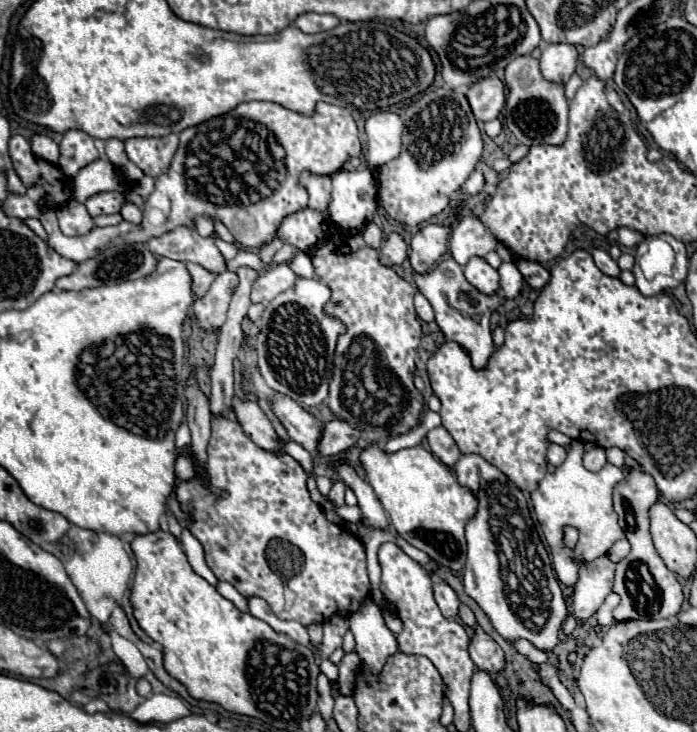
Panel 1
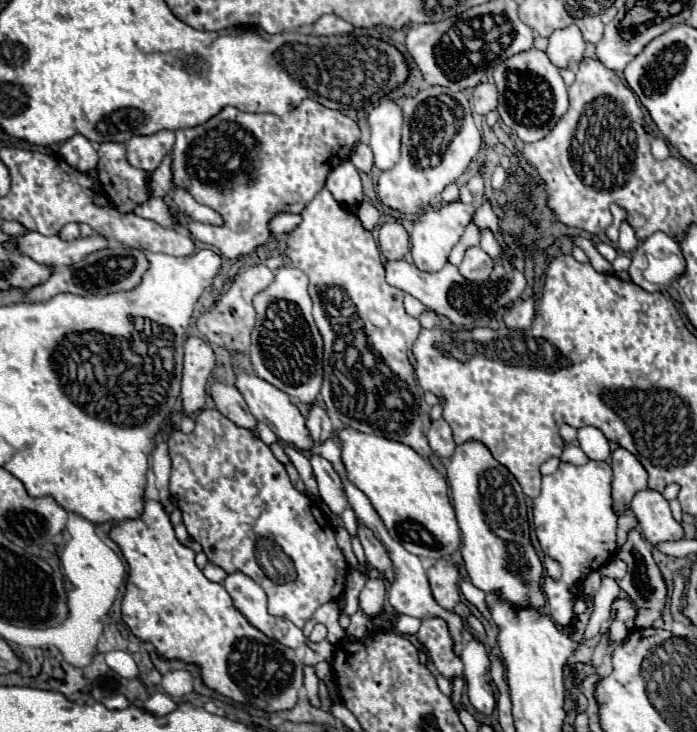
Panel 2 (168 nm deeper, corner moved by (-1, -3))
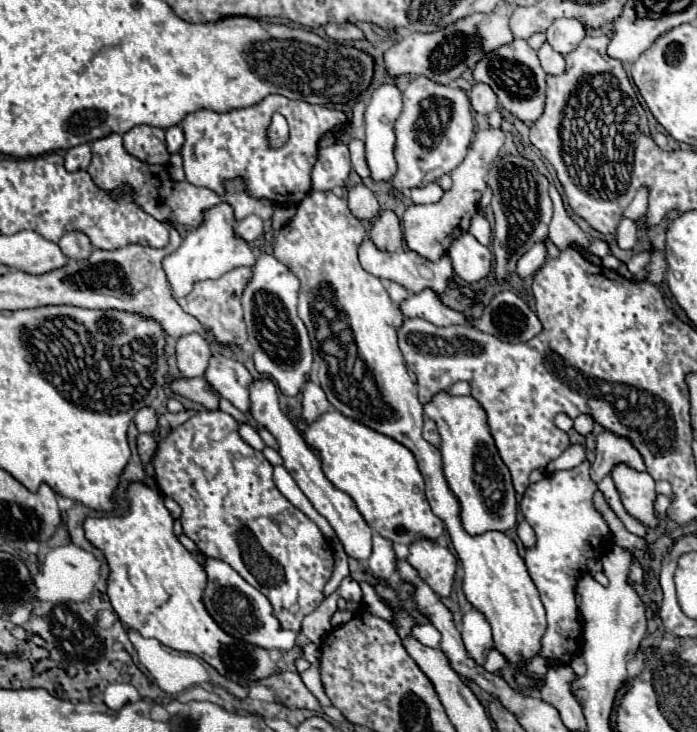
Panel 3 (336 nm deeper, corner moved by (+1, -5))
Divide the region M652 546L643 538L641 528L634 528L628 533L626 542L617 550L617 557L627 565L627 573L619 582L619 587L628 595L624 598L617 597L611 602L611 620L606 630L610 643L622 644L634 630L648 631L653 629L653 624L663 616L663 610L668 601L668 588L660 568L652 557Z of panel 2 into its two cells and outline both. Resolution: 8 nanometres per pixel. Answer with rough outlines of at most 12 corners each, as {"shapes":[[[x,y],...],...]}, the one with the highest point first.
{"shapes":[[[641,528],[628,533],[617,557],[619,582],[637,610],[637,630],[663,616],[668,588]],[[626,597],[611,602],[610,643],[622,644],[637,630],[637,610]]]}

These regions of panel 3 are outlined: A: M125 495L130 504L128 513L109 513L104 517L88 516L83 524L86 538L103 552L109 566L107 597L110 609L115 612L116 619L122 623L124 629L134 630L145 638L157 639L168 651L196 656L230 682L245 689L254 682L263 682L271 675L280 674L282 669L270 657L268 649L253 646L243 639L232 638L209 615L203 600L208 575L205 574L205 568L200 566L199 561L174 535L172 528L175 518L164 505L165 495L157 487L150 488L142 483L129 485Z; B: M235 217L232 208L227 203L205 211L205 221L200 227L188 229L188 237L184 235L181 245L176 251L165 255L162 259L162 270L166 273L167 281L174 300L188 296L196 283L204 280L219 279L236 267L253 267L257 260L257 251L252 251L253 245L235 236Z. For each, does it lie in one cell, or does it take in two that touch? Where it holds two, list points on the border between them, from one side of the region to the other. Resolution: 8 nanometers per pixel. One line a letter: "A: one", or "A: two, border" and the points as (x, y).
A: one
B: one

